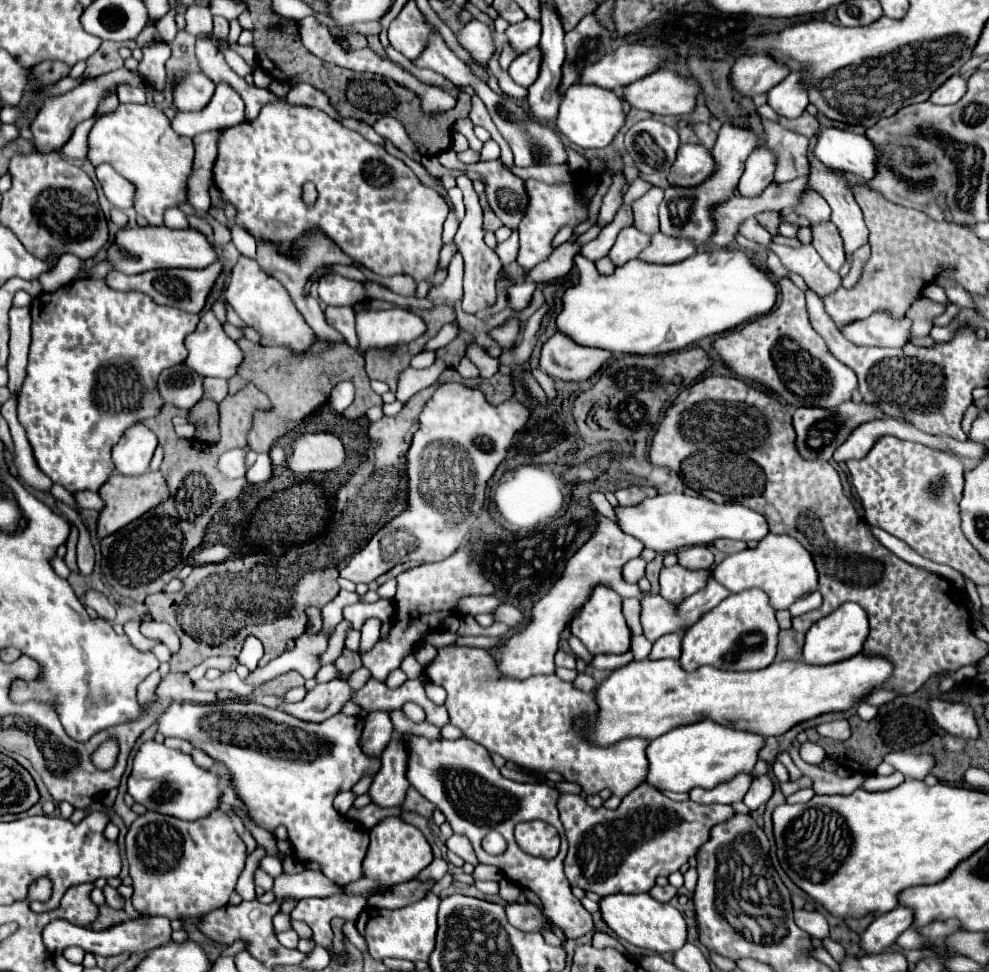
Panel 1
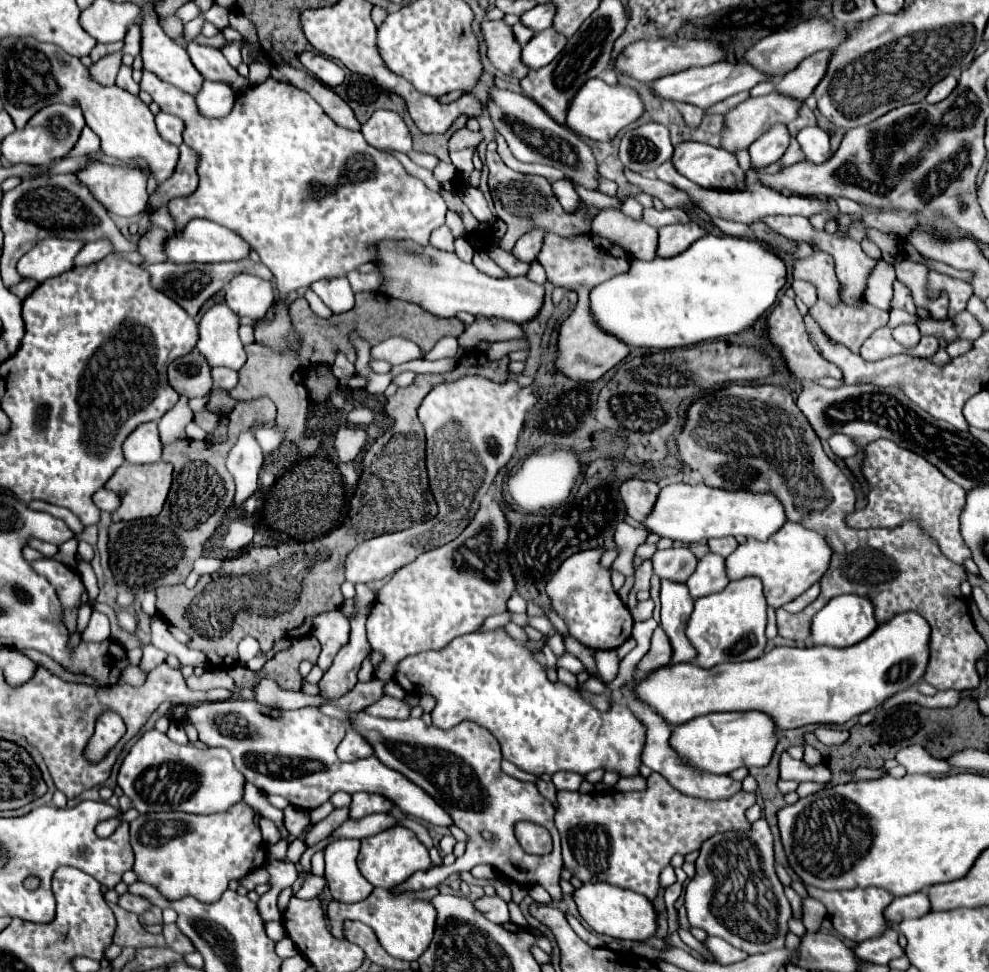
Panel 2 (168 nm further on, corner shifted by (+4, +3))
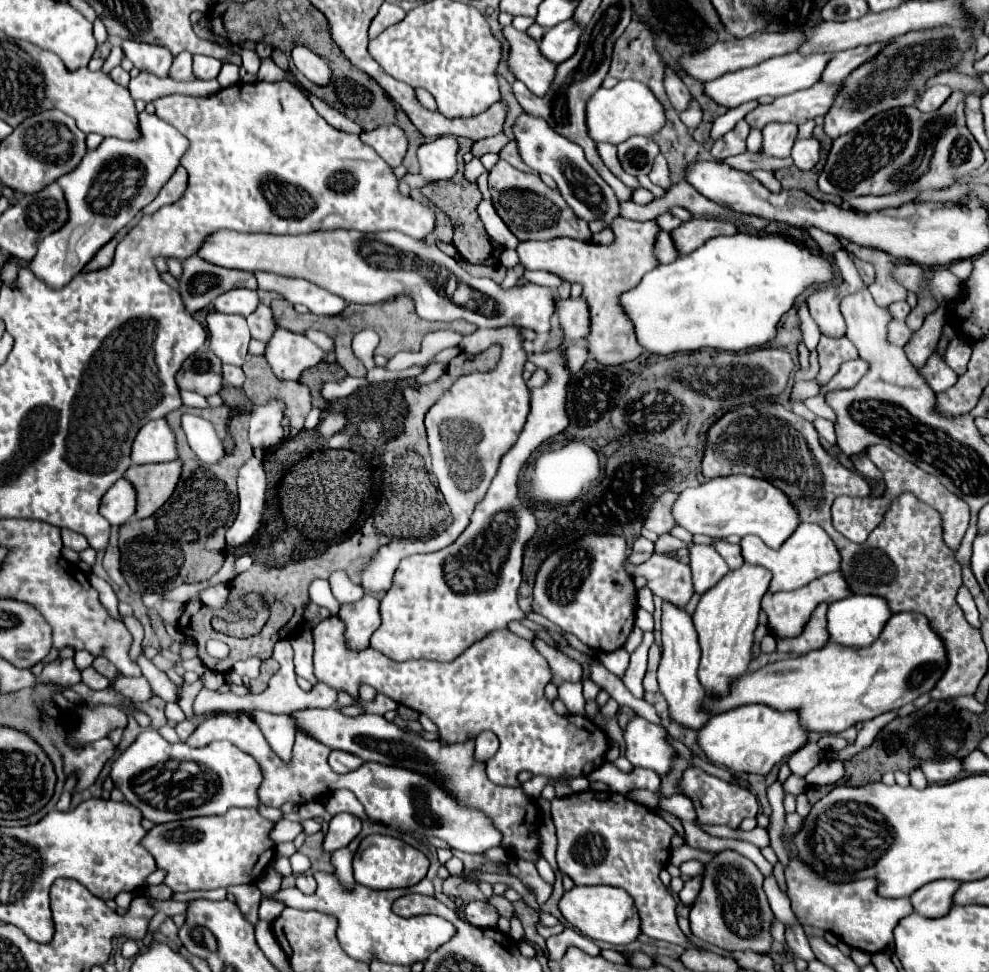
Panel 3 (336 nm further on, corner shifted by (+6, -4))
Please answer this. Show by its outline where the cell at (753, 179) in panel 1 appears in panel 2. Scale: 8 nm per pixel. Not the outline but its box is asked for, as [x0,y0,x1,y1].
[749,123,791,167]

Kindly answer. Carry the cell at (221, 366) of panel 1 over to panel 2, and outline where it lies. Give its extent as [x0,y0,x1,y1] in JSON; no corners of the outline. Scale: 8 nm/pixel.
[197,303,245,371]

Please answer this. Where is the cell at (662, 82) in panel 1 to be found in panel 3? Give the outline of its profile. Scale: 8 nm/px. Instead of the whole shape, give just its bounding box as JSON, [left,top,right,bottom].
[703,52,829,108]

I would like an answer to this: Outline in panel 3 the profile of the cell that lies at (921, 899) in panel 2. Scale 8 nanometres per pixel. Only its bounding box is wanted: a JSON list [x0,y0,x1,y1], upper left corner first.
[911,880,959,918]

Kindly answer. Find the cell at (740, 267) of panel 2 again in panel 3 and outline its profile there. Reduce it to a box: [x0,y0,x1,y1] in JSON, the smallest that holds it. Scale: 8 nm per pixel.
[619,234,833,356]

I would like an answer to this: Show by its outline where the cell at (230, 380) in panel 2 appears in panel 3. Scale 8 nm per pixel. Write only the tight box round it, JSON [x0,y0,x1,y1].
[223,364,245,388]

